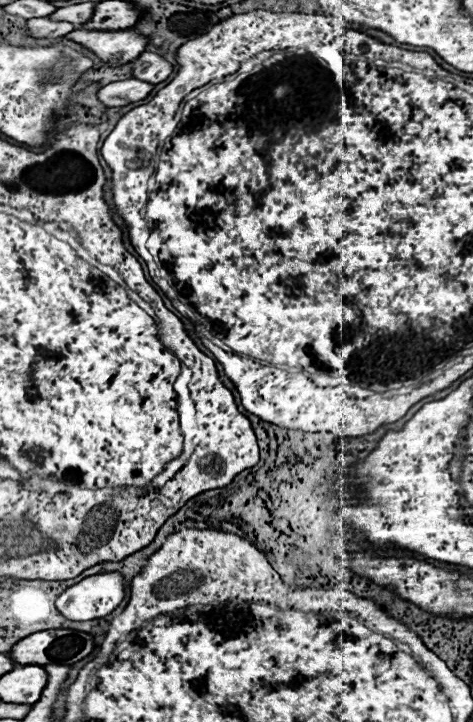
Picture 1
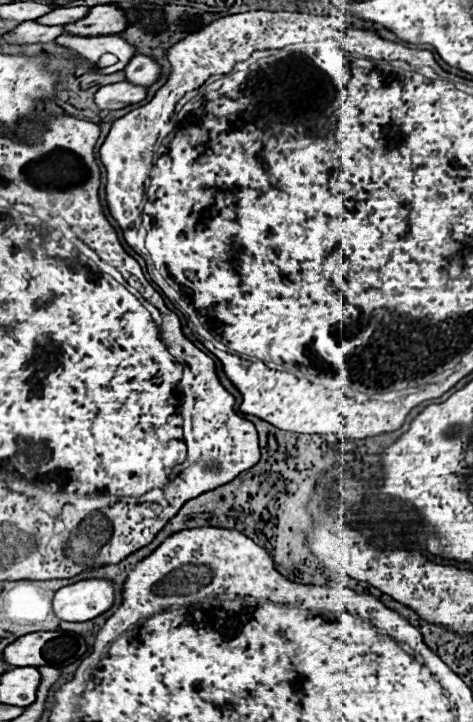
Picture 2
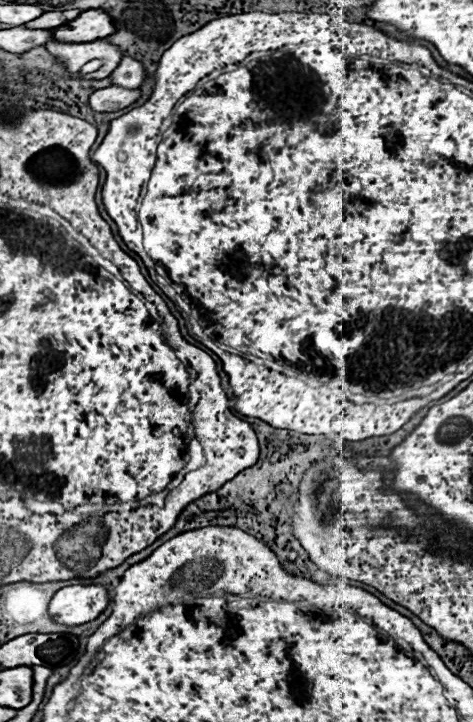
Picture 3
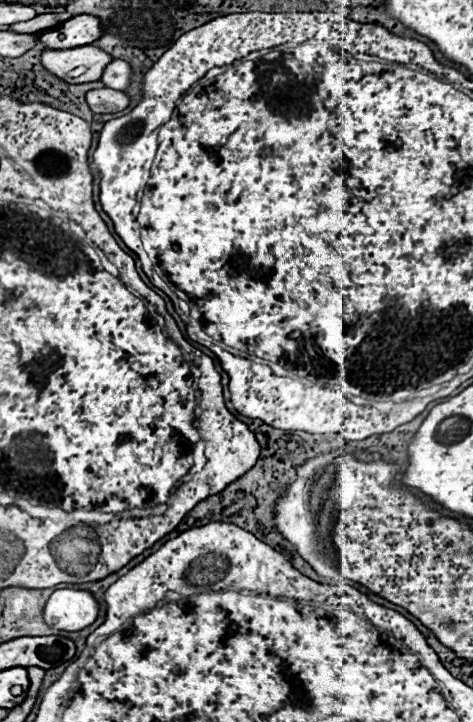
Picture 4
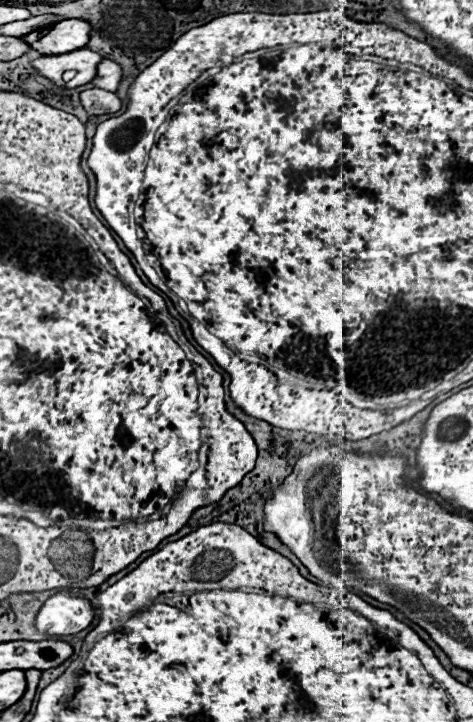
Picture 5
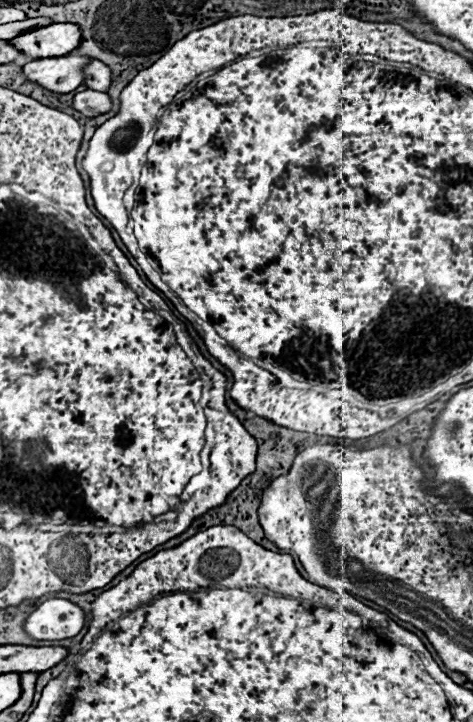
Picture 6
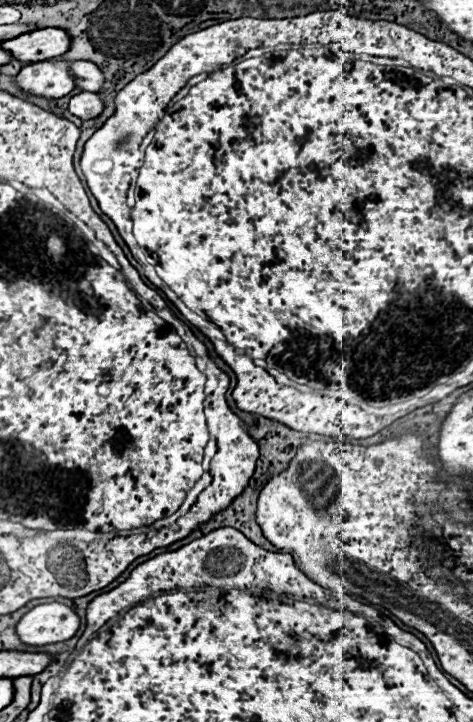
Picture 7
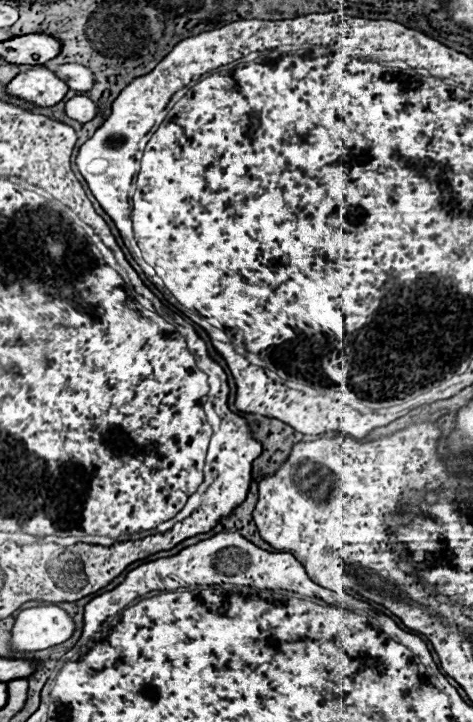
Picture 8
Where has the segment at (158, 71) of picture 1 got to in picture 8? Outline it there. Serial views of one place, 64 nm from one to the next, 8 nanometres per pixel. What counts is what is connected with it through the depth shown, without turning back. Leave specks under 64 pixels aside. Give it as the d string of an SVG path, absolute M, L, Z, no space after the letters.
M62 64L56 68L56 74L60 74L72 90L80 90L80 92L88 92L96 82L94 72L82 64Z

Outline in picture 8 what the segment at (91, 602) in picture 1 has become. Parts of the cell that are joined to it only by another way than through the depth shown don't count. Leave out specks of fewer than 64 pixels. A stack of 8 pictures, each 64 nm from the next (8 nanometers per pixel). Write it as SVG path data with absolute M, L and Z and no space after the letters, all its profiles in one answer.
M56 604L22 610L12 628L12 646L18 652L36 652L66 642L74 634L74 620Z

